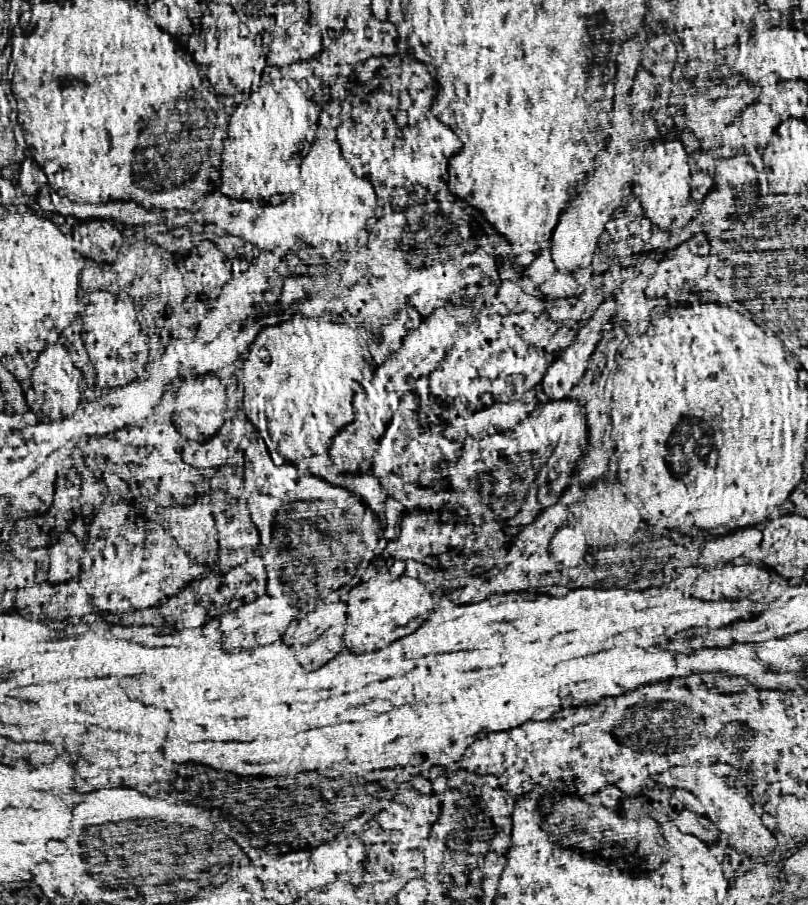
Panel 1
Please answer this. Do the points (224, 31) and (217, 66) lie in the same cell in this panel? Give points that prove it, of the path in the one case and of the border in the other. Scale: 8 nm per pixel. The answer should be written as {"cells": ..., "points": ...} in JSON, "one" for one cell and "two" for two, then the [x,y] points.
{"cells":"one","points":[[223,50]]}

